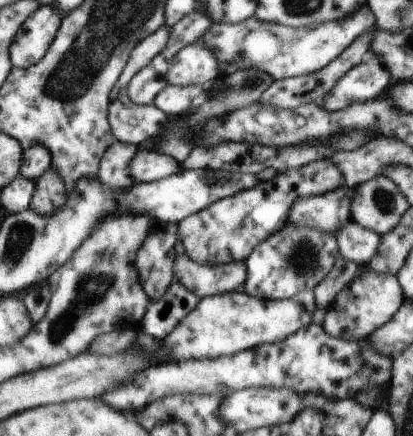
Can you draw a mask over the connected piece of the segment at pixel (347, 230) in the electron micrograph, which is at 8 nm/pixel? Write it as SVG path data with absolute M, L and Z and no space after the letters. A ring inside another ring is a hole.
M352 221L337 232L342 257L357 263L361 268L367 267L368 261L378 251L381 235Z

